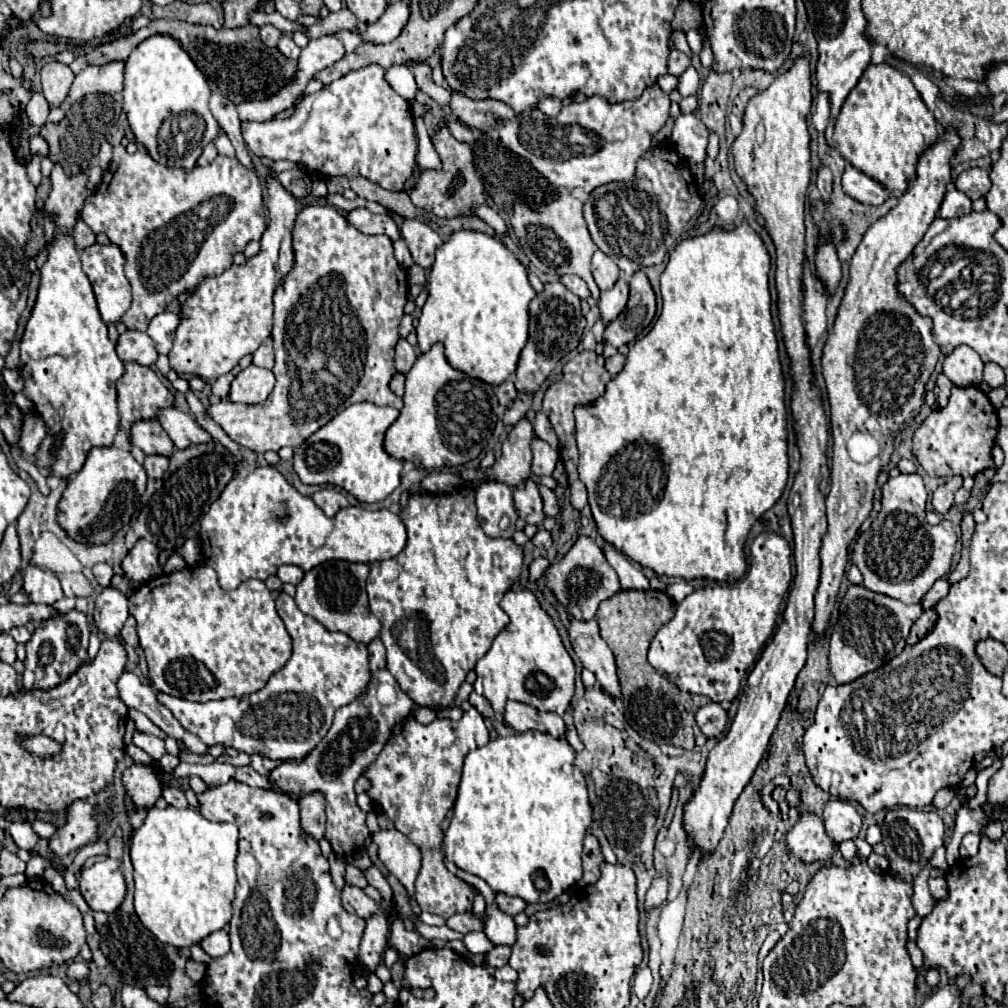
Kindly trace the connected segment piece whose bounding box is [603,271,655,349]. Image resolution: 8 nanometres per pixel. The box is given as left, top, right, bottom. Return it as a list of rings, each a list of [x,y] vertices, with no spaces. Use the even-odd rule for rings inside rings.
[[[637,271],[631,279],[631,295],[625,311],[609,321],[603,339],[613,347],[623,347],[647,331],[655,317],[655,293],[645,273]]]

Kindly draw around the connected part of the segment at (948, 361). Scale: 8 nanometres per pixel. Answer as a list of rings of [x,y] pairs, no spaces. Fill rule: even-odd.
[[[959,345],[945,357],[943,373],[959,387],[979,385],[983,379],[983,361],[969,345]]]

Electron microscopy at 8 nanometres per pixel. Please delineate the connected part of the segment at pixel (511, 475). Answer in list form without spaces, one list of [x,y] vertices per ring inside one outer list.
[[[523,417],[509,433],[503,443],[503,455],[487,473],[477,469],[463,469],[463,479],[479,479],[491,477],[493,481],[501,481],[509,487],[521,487],[525,479],[531,477],[531,439],[533,439],[533,425],[527,417]]]

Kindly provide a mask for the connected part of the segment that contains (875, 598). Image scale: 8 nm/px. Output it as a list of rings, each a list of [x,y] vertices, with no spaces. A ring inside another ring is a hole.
[[[851,585],[839,605],[839,621],[833,627],[829,649],[829,671],[837,683],[851,683],[897,657],[909,635],[913,621],[923,613],[923,605],[905,605],[897,599],[873,593],[863,585]]]

